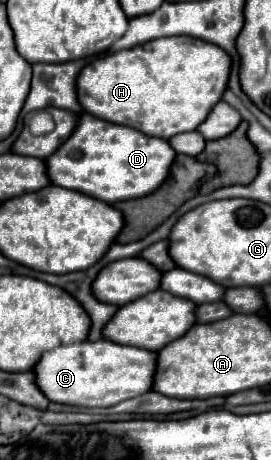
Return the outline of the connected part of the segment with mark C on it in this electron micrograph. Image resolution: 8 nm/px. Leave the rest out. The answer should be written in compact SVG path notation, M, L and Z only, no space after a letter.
M97 340L67 344L43 352L43 356L33 368L33 374L35 384L51 402L81 408L107 408L149 392L153 384L155 364L155 352L133 346L121 346L109 340Z

